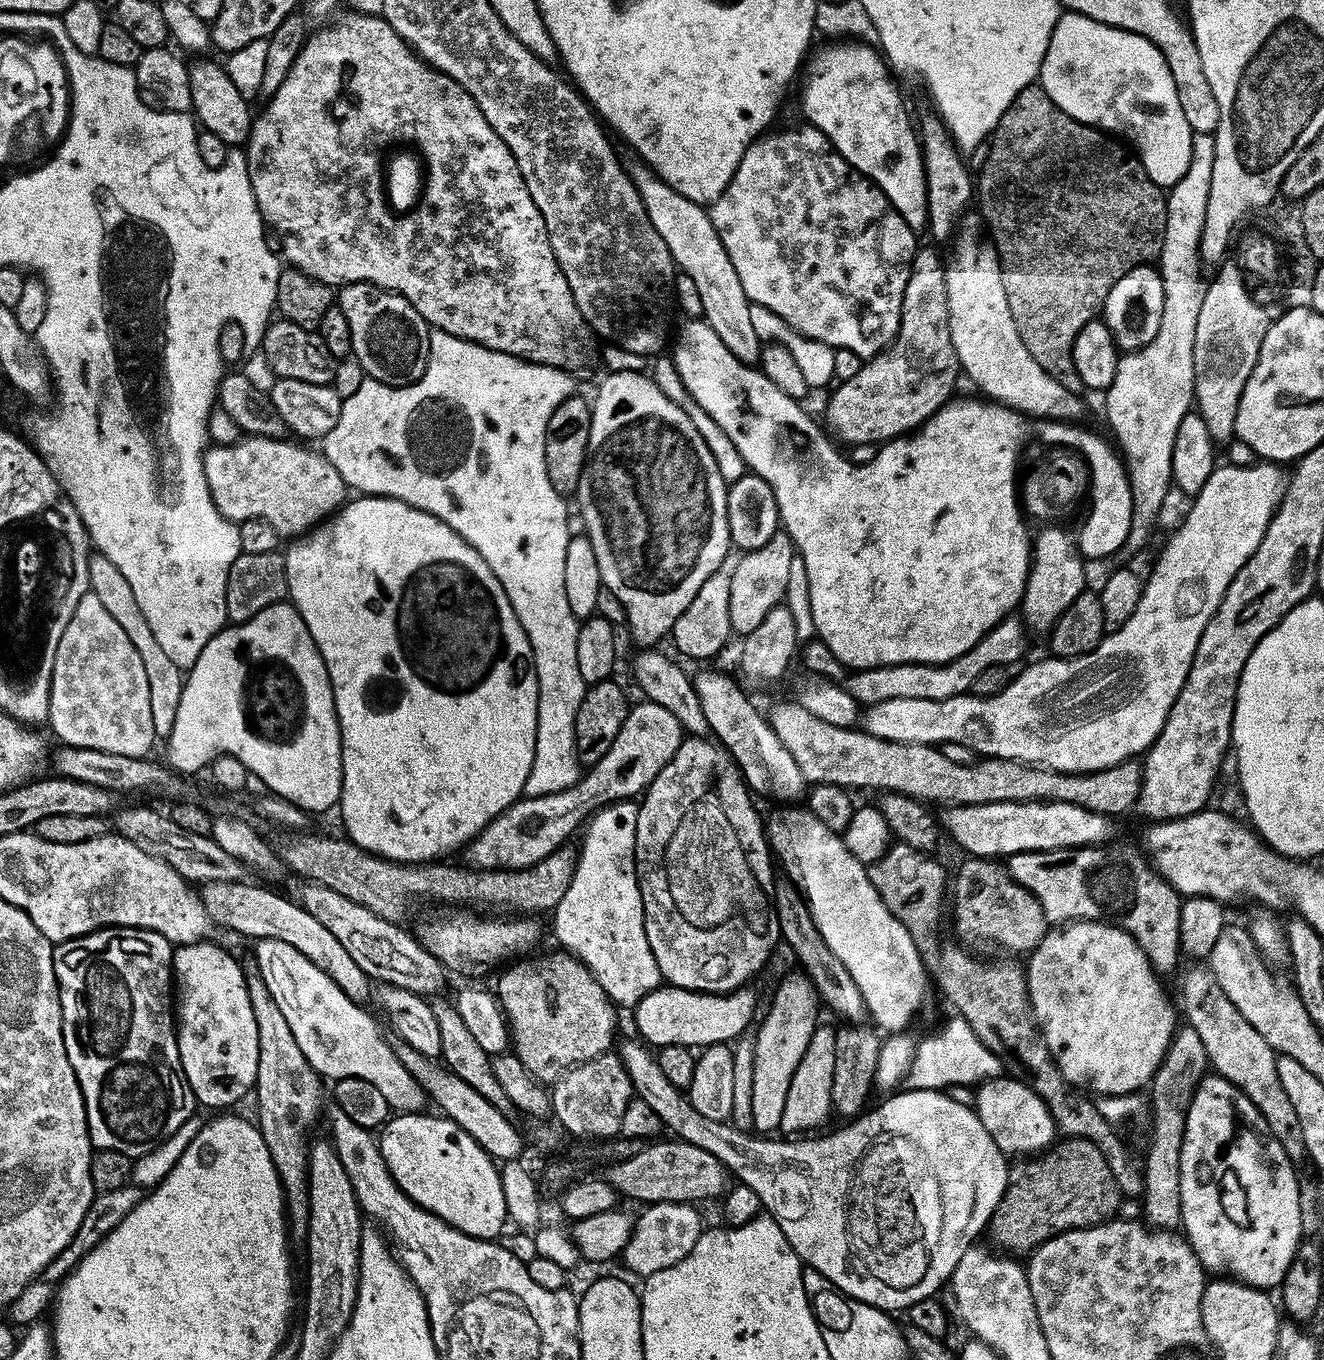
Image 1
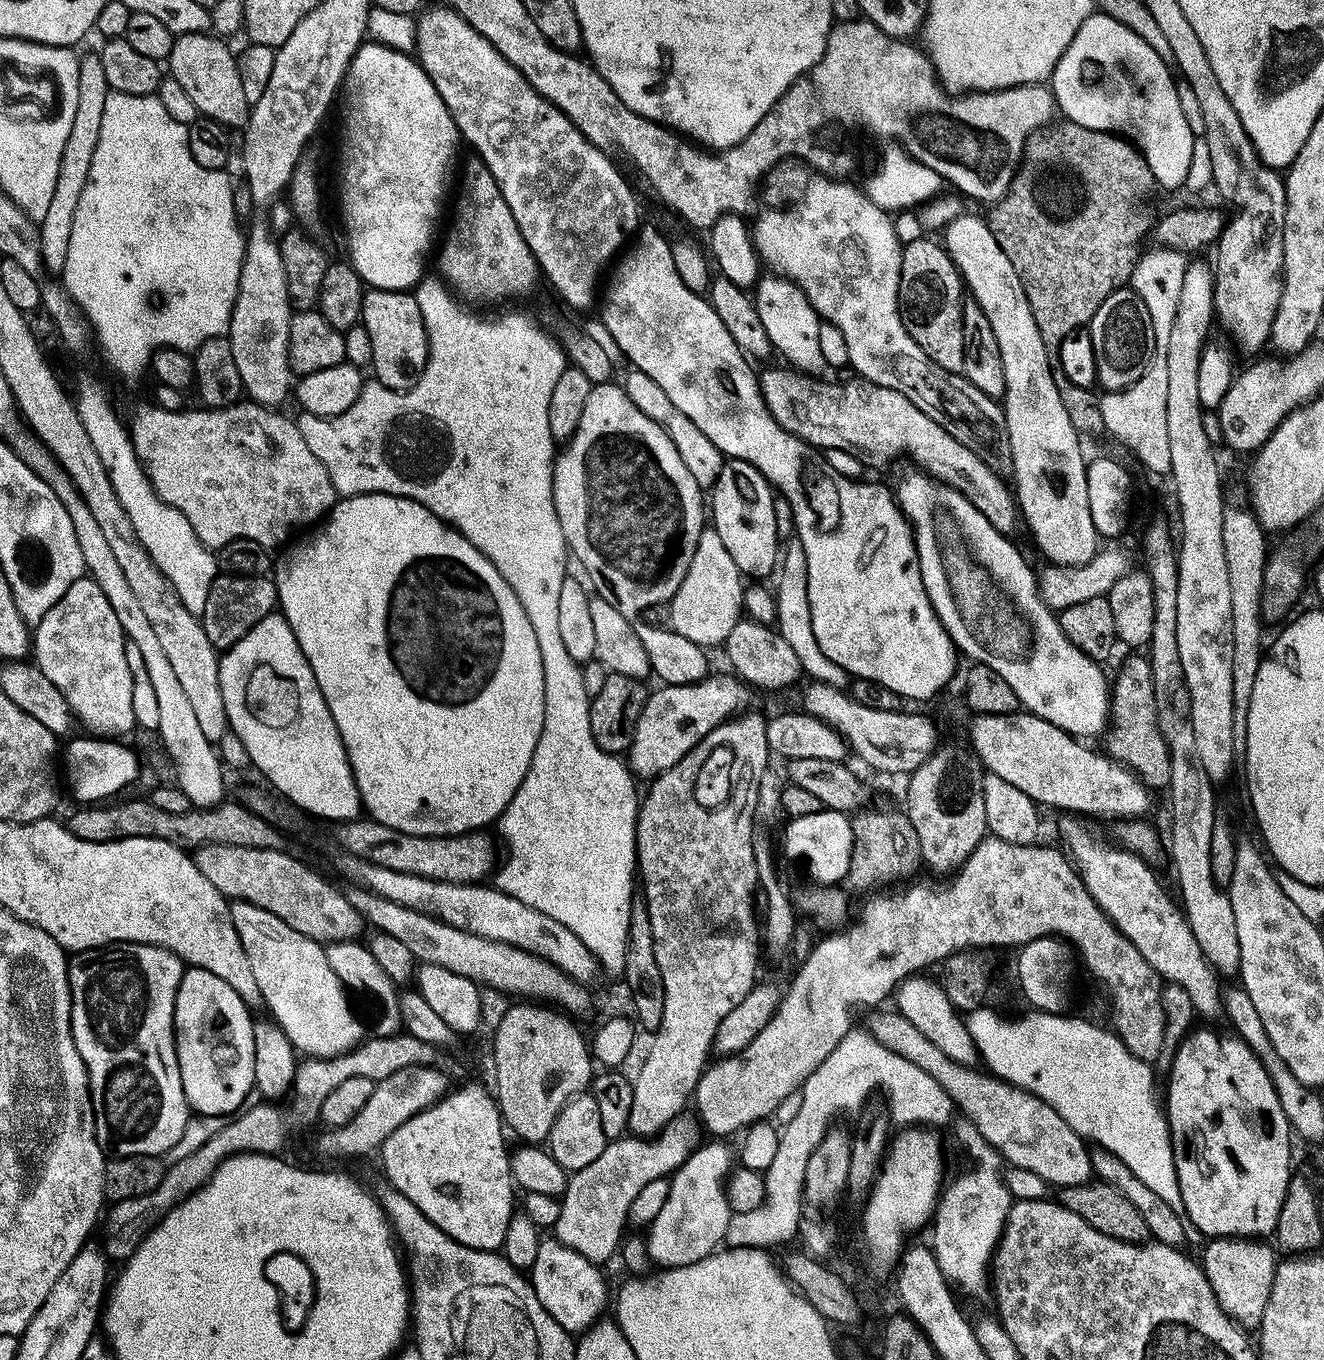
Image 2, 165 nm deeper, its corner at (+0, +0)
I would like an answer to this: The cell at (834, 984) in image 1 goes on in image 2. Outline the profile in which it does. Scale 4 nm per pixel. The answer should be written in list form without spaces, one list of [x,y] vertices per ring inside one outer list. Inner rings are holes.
[[[895,1010],[874,1017],[870,1031],[882,1046],[926,1070],[1011,1167],[1034,1170],[1034,1174],[1057,1189],[1073,1188],[1093,1179],[1092,1154],[1084,1137],[1078,1135],[1049,1104],[1042,1102],[1042,1098],[991,1074],[976,1072],[980,1070],[975,1067],[954,1062],[942,1054],[942,1050],[914,1026],[914,1022]]]

